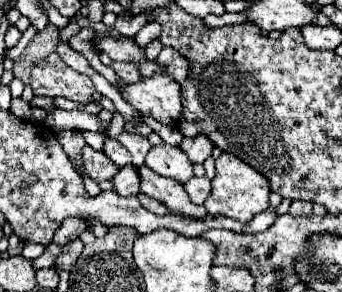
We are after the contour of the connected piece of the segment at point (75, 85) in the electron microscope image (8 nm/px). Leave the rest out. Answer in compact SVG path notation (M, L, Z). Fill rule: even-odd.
M57 53L39 61L31 71L31 87L35 95L59 95L75 103L93 101L93 85L85 73L65 65Z

